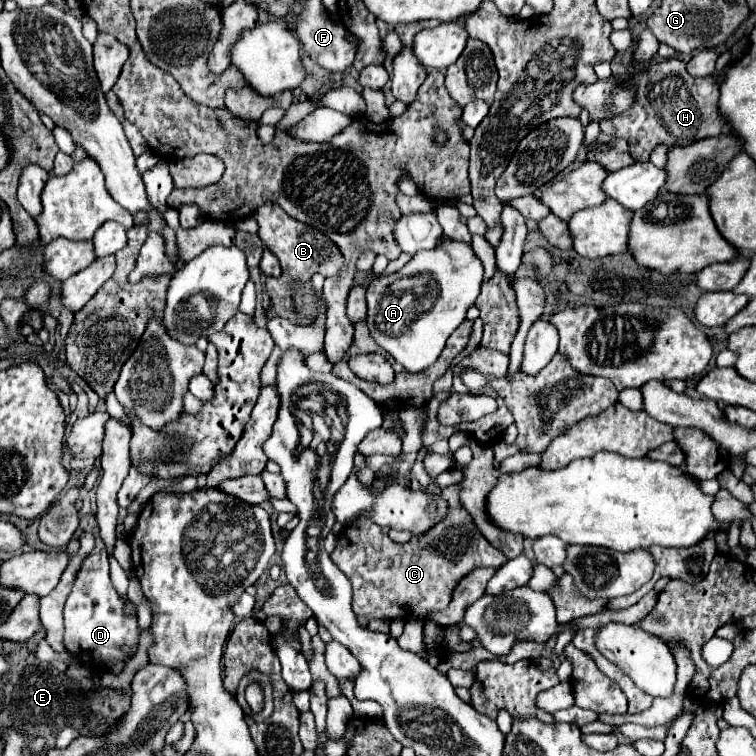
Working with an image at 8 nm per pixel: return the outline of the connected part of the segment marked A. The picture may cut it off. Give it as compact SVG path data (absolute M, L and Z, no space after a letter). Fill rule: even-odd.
M441 237L441 243L437 247L429 251L417 251L415 257L401 271L369 283L367 287L369 331L377 341L377 345L383 347L387 353L391 353L395 361L399 361L405 369L409 369L411 373L423 371L437 361L449 335L463 323L467 309L475 303L479 295L481 283L483 283L483 263L475 255L473 247L457 239Z

